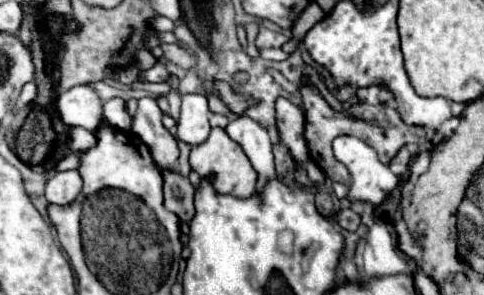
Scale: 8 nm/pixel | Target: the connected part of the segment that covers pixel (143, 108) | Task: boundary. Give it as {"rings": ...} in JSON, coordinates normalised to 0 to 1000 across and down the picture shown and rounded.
{"rings":[[[291,332],[283,386],[275,400],[271,447],[287,461],[312,508],[316,542],[333,569],[357,576],[366,563],[366,481],[333,420],[333,373],[316,332]]]}

